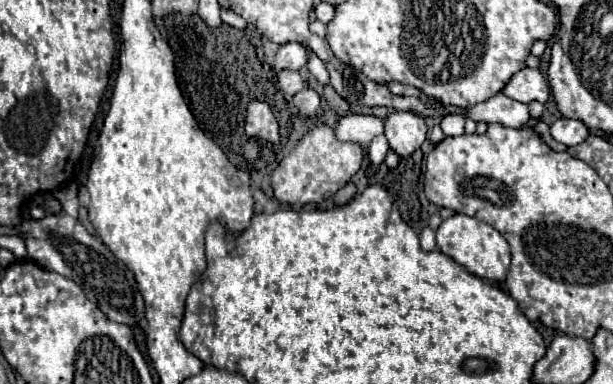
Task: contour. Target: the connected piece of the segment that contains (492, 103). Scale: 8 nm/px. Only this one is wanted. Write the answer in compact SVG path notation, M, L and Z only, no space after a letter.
M502 93L490 97L488 101L482 101L478 105L468 107L462 113L464 119L472 119L476 123L484 121L488 125L498 123L502 127L512 127L512 129L520 129L528 123L530 115L528 115L528 105L518 103L514 99L504 97Z

